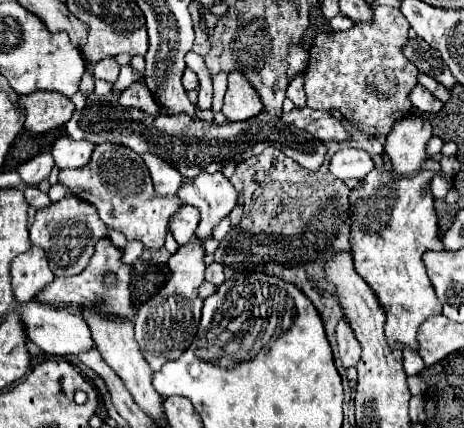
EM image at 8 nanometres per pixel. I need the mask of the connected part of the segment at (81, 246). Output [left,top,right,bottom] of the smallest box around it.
[29,195,109,275]

